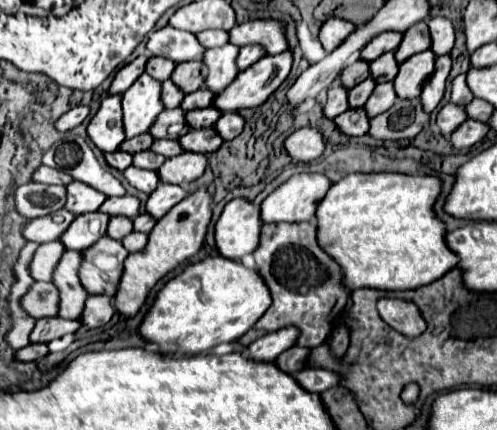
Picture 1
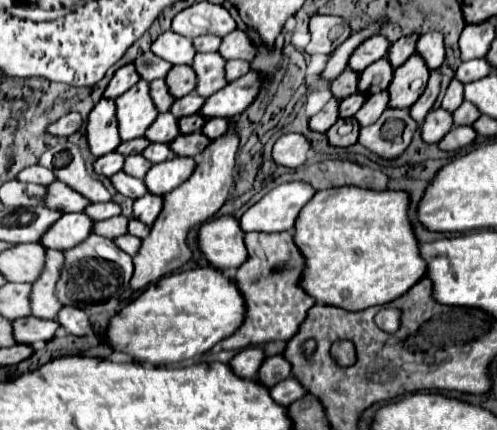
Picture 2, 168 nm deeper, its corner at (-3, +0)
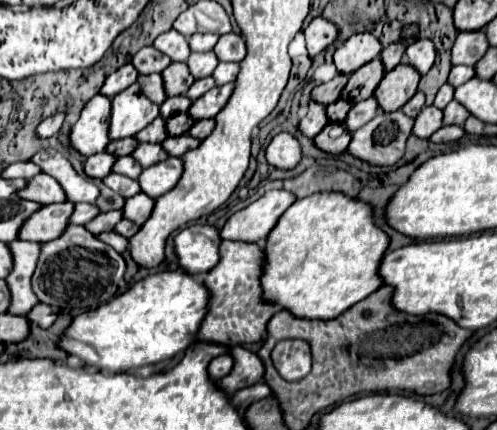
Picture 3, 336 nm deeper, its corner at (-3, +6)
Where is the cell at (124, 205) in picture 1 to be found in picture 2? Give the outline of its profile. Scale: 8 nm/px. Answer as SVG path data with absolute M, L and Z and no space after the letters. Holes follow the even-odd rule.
M114 202L90 204L90 206L86 206L84 214L86 214L92 222L100 222L100 220L106 220L106 218L118 216L118 214L120 214L120 206L118 206L118 204L114 204Z

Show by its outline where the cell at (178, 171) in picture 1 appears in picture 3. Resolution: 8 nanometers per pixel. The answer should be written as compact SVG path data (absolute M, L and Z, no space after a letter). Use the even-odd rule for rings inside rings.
M168 156L164 162L144 168L138 178L142 192L148 194L150 198L158 198L166 194L176 186L176 182L182 176L182 170L184 170L184 162L182 158L176 158L176 156Z

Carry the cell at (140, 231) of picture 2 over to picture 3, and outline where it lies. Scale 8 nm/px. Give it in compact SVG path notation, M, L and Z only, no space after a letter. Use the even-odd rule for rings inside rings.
M122 218L118 224L116 224L116 228L114 228L118 234L122 234L122 236L126 236L126 238L132 238L138 230L140 230L140 226L138 224L134 224L134 222L130 222L130 220L126 220L126 218Z

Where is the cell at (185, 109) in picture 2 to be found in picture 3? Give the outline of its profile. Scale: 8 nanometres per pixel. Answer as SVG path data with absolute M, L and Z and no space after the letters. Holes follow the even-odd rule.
M174 96L174 98L168 98L164 104L162 104L162 108L160 108L160 114L164 116L164 118L170 118L170 116L174 116L174 114L178 114L178 112L186 112L188 108L190 108L190 98L188 96Z

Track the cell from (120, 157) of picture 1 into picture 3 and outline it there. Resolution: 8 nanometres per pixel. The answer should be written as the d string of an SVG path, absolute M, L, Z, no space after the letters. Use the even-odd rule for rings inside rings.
M98 152L90 158L86 158L84 162L84 172L92 178L104 178L112 172L112 166L114 166L114 160L116 156L110 156L110 152Z

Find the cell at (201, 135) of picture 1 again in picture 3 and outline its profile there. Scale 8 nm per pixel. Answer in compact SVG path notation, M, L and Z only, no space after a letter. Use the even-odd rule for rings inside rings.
M182 134L182 136L168 136L164 142L162 142L162 148L170 154L170 156L182 156L186 154L188 150L192 148L198 148L200 140L192 138L190 134Z

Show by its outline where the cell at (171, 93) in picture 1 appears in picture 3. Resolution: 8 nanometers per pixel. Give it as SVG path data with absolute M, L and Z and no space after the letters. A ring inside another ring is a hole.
M152 74L152 76L138 76L138 84L142 88L142 92L154 102L154 104L162 104L166 100L166 92L164 92L164 82L160 74Z

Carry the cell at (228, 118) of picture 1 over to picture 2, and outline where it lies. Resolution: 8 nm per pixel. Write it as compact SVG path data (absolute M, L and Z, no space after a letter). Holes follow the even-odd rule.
M212 118L212 120L208 120L208 122L202 126L202 134L208 136L210 140L214 140L214 138L222 136L222 134L228 130L228 122L230 122L230 120L226 120L226 118Z

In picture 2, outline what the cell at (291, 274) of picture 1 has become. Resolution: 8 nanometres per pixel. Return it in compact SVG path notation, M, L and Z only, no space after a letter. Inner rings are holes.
M292 230L278 234L246 234L244 246L248 258L232 280L246 302L246 312L240 328L220 342L222 350L242 350L274 340L286 342L298 332L302 318L306 318L306 310L314 304L314 300L298 286L304 258L292 242Z

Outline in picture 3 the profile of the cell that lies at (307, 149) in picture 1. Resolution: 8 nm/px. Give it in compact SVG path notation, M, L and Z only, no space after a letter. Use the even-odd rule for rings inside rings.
M280 132L272 138L270 146L266 148L266 158L268 164L272 164L274 168L290 170L302 160L302 146L292 134Z

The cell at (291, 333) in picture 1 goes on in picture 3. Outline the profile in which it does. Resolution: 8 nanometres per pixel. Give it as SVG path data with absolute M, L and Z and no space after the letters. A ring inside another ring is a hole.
M224 354L224 356L218 356L210 362L208 366L208 374L212 380L220 380L222 376L228 376L230 374L230 368L234 366L234 360L230 354Z

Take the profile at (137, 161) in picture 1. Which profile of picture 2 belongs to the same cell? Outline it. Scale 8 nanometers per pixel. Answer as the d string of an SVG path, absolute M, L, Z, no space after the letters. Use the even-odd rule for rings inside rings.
M136 154L136 156L128 156L124 160L124 172L134 176L134 178L144 178L146 176L146 170L150 170L152 164L146 162L146 158L142 158L142 154Z

